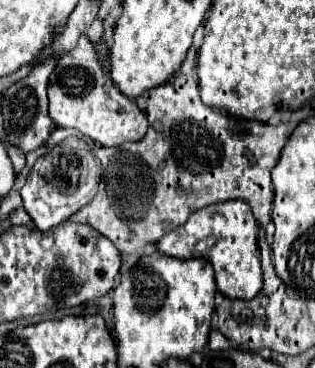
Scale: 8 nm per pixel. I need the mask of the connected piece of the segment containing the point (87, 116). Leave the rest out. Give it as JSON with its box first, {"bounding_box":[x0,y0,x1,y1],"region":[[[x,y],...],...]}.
{"bounding_box":[48,33,146,147],"region":[[[82,33],[72,51],[58,57],[48,83],[48,99],[50,117],[58,127],[78,129],[98,145],[114,147],[126,141],[140,141],[146,135],[146,115],[112,83],[110,75],[102,67],[102,61],[98,59],[98,53],[94,51],[94,43],[86,33]]]}

